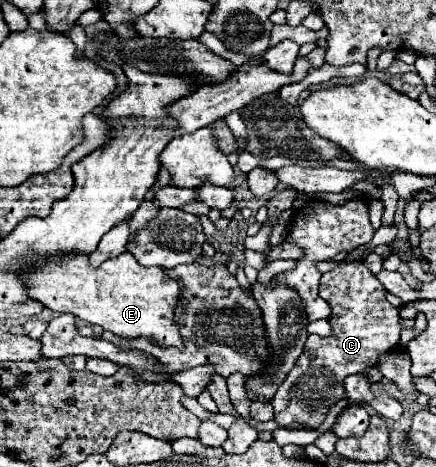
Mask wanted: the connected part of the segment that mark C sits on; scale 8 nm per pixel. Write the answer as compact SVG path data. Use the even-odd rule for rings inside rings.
M362 259L340 263L332 271L322 273L320 297L332 307L332 335L308 335L304 353L272 399L274 419L280 425L292 425L294 421L300 421L312 429L322 425L328 409L344 397L344 377L360 373L366 367L374 367L378 357L400 341L402 327L398 309L388 303L384 285Z

